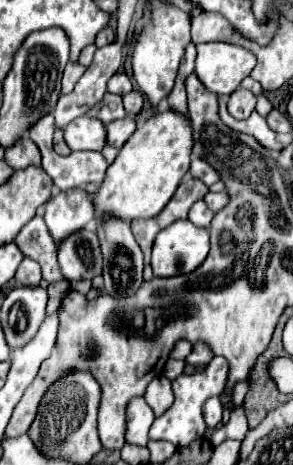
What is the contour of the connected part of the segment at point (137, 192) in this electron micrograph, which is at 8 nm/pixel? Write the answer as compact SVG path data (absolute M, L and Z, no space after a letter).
M174 109L152 115L148 121L138 125L114 163L108 167L106 179L94 195L96 209L108 215L120 215L120 219L126 221L156 217L172 199L178 183L190 169L192 147L192 123L186 115L180 115Z

